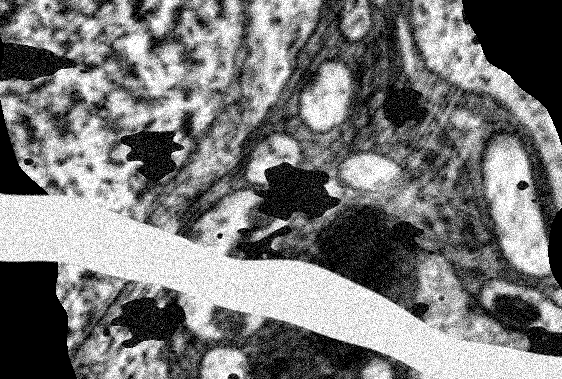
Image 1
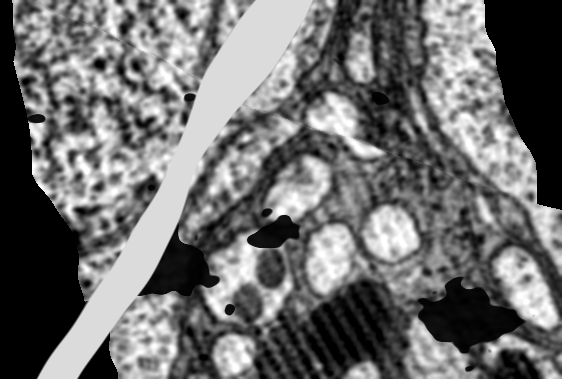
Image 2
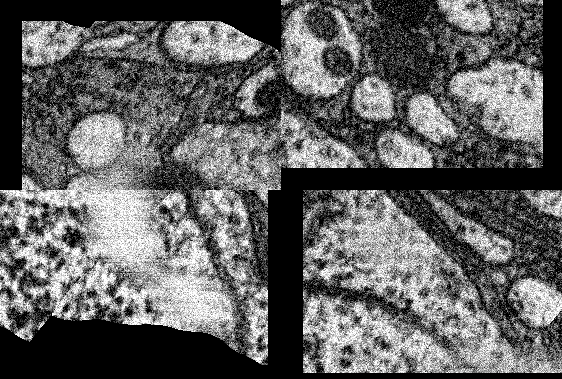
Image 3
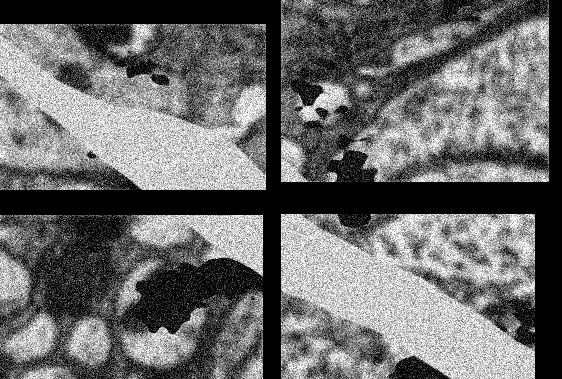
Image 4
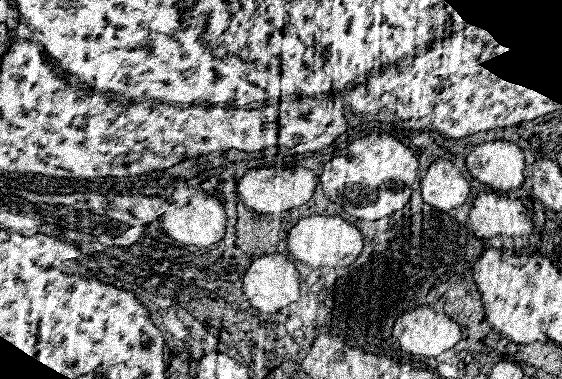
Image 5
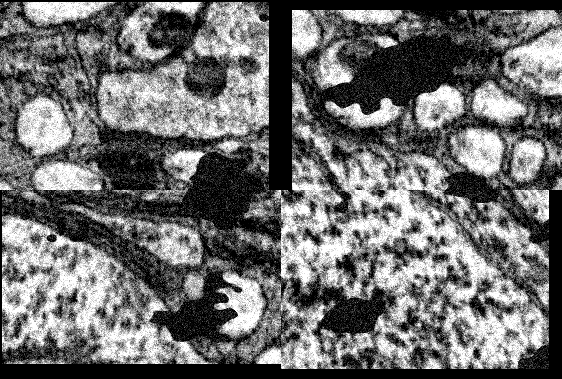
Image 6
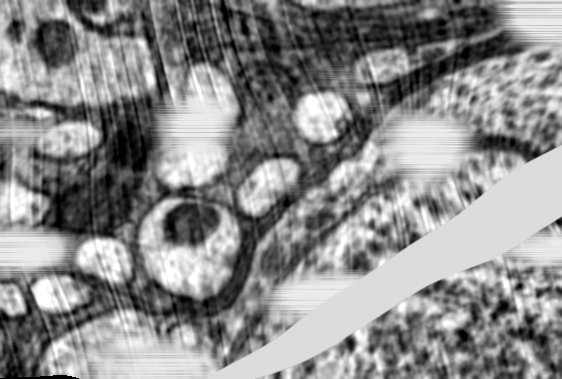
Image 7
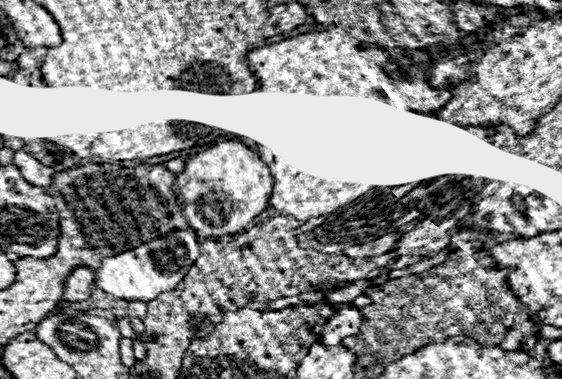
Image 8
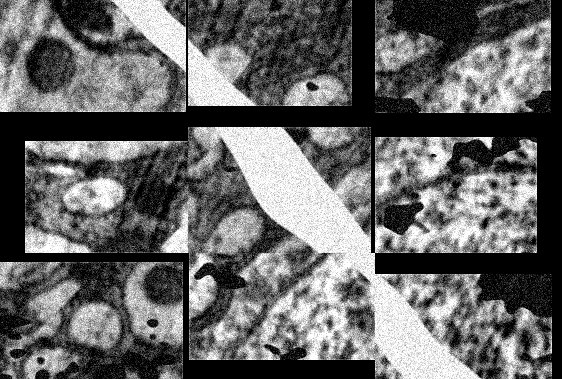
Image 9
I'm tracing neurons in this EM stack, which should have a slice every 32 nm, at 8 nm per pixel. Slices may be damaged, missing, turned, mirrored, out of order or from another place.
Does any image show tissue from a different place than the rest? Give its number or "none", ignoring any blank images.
8

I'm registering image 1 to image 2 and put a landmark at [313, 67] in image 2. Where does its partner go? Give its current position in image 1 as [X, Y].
[311, 39]

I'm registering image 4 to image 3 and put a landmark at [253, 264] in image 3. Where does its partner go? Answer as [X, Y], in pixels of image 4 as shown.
[215, 355]

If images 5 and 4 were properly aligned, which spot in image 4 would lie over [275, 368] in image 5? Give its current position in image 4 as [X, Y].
[207, 47]

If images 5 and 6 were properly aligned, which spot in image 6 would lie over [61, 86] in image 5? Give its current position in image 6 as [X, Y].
[28, 345]

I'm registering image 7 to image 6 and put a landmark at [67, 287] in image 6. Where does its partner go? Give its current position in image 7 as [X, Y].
[482, 93]

